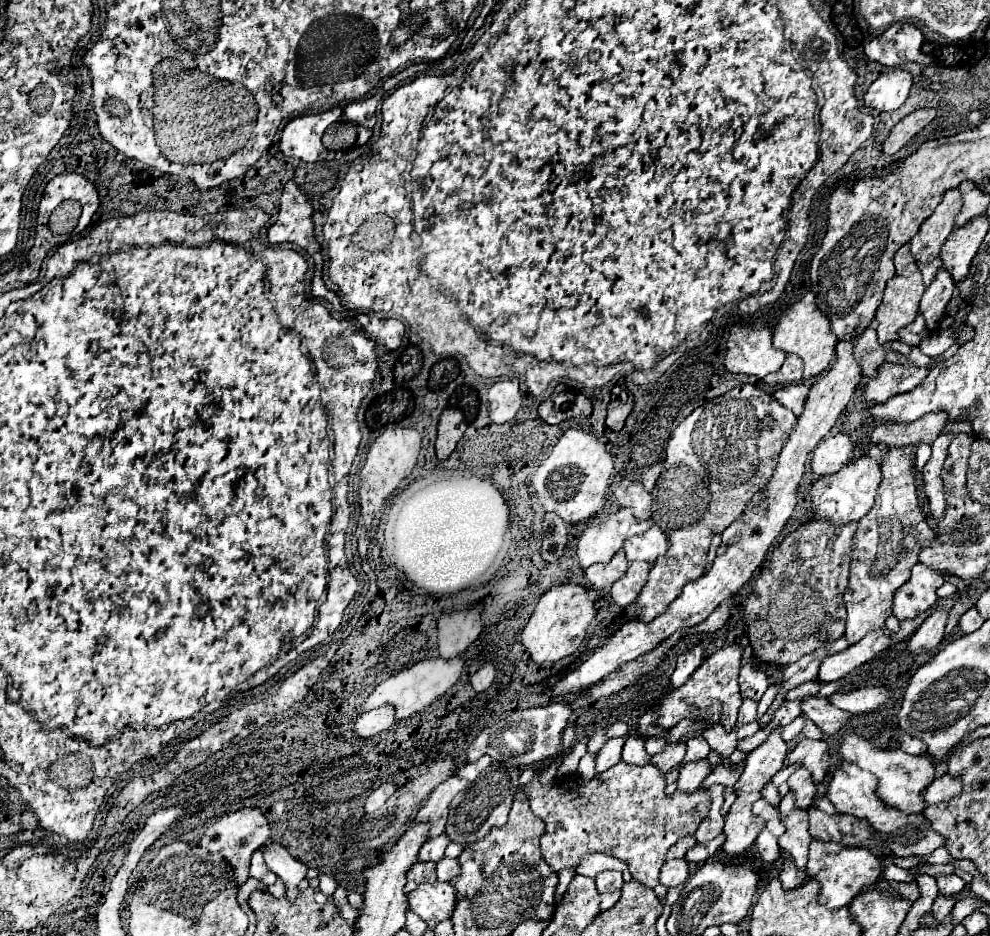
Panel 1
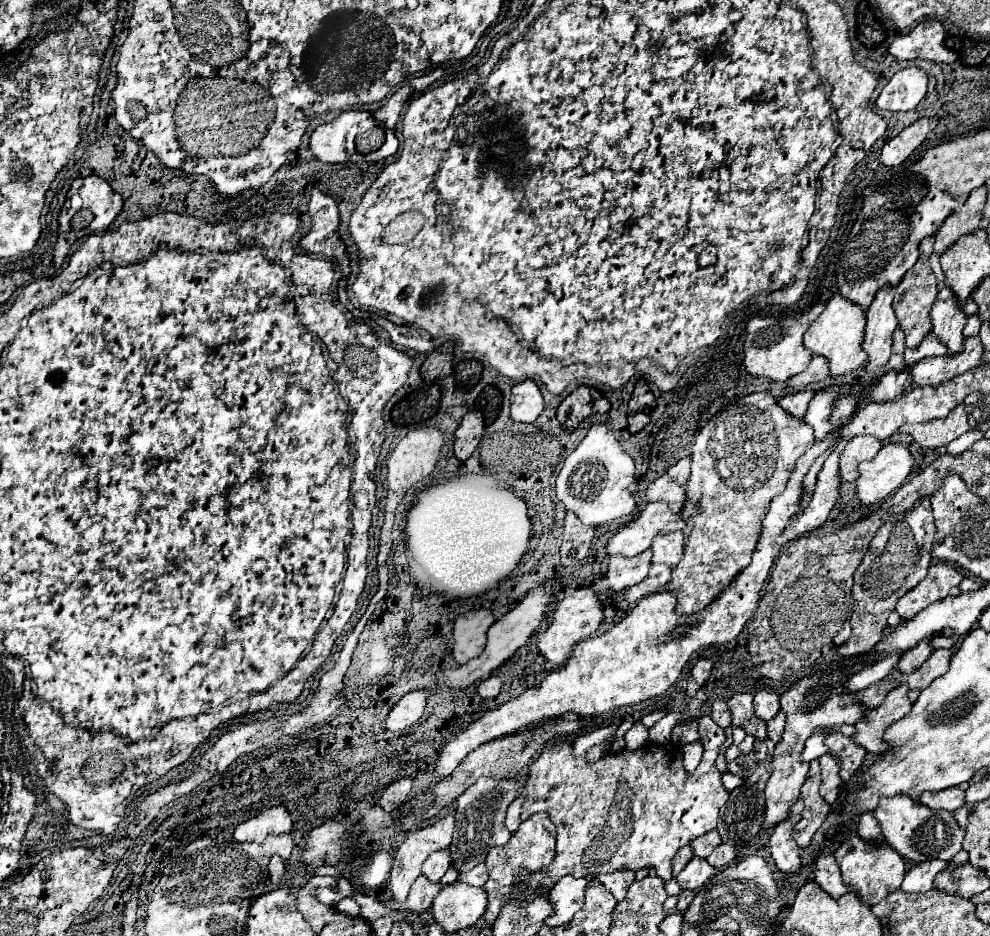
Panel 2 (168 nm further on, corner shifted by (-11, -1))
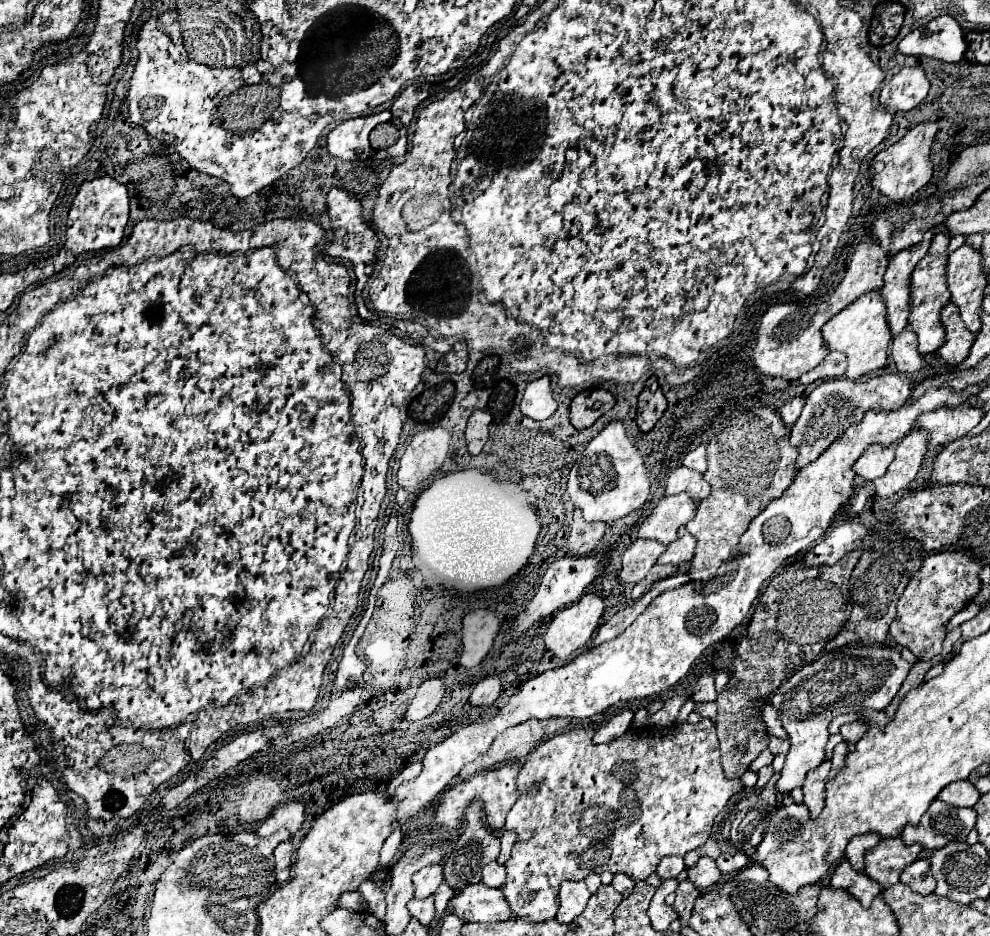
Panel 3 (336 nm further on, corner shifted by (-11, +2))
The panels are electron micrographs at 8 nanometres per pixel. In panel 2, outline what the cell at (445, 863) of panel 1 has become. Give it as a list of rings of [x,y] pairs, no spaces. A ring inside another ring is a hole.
[[[478,865],[478,867],[474,867],[474,869],[470,869],[468,873],[460,873],[458,875],[458,881],[464,881],[464,883],[470,883],[470,885],[484,885],[484,881],[486,881],[486,869],[484,869],[484,865]]]

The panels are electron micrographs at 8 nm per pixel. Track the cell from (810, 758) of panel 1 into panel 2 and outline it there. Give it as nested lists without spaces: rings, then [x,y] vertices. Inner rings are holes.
[[[842,733],[826,735],[824,743],[828,747],[828,753],[840,761],[840,779],[848,781],[862,765],[866,751],[854,741],[850,741],[850,737],[844,737]]]

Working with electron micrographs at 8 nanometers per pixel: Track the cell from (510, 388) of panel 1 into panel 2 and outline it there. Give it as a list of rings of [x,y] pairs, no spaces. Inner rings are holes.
[[[528,379],[512,387],[510,417],[520,423],[534,423],[544,409],[544,399],[538,385]]]

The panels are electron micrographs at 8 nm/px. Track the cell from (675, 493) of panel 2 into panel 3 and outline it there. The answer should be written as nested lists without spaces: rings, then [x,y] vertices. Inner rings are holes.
[[[682,466],[668,476],[668,484],[666,484],[666,494],[668,496],[680,494],[680,492],[692,494],[692,498],[702,500],[710,494],[710,484],[704,480],[704,476],[700,472]]]

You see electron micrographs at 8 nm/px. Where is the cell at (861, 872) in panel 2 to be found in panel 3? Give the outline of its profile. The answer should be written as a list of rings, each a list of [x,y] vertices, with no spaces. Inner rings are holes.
[[[902,838],[882,840],[878,846],[866,852],[866,876],[876,880],[882,890],[896,884],[904,866],[914,862],[922,854],[920,844],[906,846]]]

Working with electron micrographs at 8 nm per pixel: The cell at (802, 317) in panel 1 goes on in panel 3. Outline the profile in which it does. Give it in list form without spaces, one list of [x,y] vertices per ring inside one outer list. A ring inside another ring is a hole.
[[[880,292],[866,294],[864,298],[858,298],[852,306],[844,308],[840,314],[836,314],[832,320],[824,324],[824,340],[828,342],[830,350],[840,350],[848,356],[848,370],[846,378],[856,380],[860,376],[866,376],[874,370],[880,370],[886,366],[888,360],[888,348],[892,342],[890,324],[886,320],[886,304]]]

